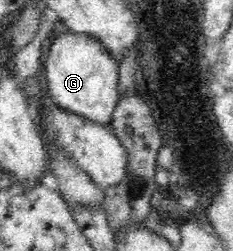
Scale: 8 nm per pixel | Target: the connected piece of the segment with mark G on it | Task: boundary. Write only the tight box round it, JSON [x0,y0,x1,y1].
[45,33,120,125]

